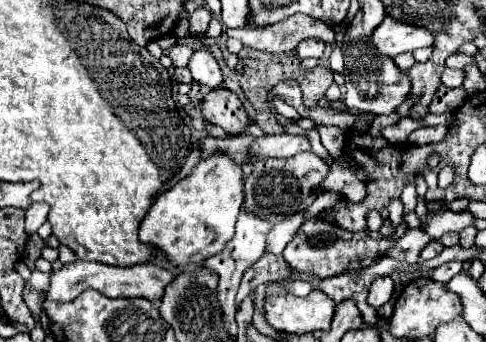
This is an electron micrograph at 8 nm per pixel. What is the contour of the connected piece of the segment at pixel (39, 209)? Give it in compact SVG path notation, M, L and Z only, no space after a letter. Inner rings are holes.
M32 203L28 209L26 209L26 231L28 233L36 233L38 227L42 223L46 223L46 217L48 217L48 203Z

